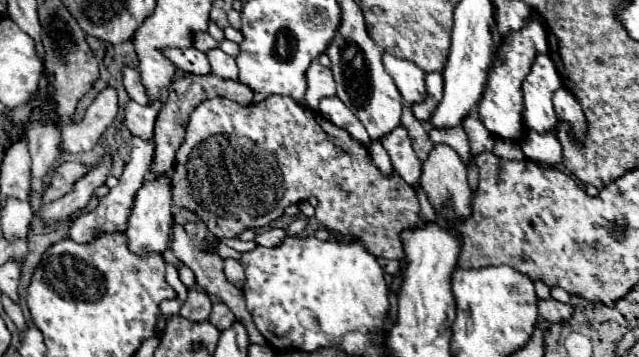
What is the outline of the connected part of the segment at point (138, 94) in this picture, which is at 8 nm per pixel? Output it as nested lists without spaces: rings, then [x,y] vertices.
[[[123,66],[123,86],[127,90],[127,94],[131,96],[131,100],[139,102],[139,104],[147,104],[147,92],[145,92],[145,86],[141,84],[141,78],[139,78],[139,72],[129,68],[129,66]]]

